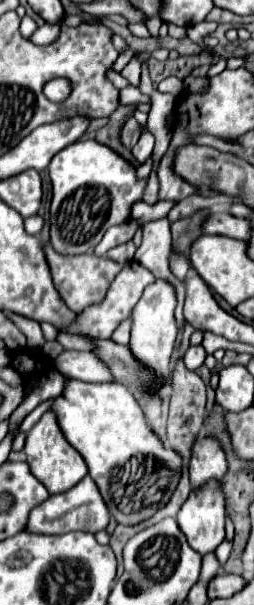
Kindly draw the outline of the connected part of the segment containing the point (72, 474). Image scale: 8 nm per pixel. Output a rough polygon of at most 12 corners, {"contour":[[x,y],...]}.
{"contour":[[53,412],[25,440],[35,478],[61,494],[87,476]]}

